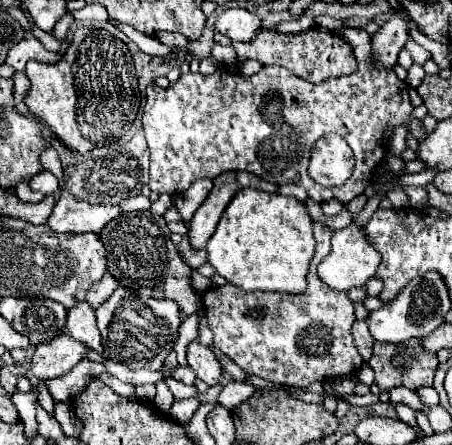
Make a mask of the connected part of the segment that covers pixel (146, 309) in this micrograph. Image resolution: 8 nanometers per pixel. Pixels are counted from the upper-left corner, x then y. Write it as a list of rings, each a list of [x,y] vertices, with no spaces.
[[[117,288],[113,296],[103,302],[97,310],[97,328],[103,338],[105,358],[125,364],[127,368],[151,368],[159,370],[165,364],[165,358],[173,350],[173,344],[179,336],[181,310],[173,300],[145,298],[135,290]]]

